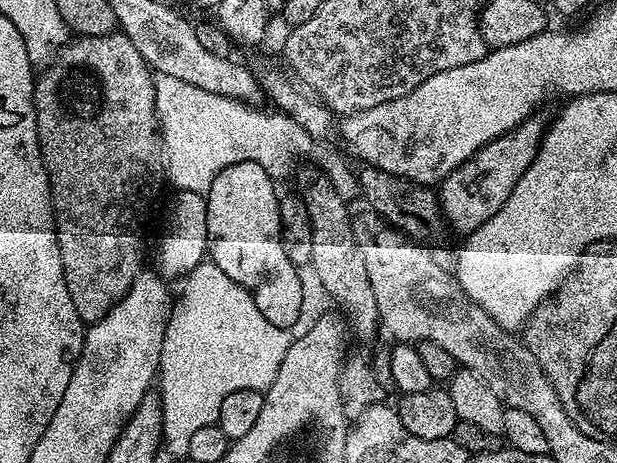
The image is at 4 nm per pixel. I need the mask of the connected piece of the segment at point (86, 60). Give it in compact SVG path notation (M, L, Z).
M112 32L110 34L102 34L101 36L75 36L66 44L58 47L57 53L42 67L41 73L35 80L35 123L37 124L37 132L39 133L39 150L43 153L43 162L47 166L47 179L51 185L51 208L55 212L55 231L57 232L57 240L61 248L61 264L65 272L65 284L69 288L69 296L73 296L73 308L77 308L77 316L80 323L94 324L101 321L110 312L122 298L127 295L129 288L141 276L139 270L143 266L143 221L147 218L147 209L151 206L151 201L159 194L163 182L165 186L165 159L161 153L161 135L159 133L159 123L155 112L155 78L153 71L148 66L147 61L141 56L141 52L137 52L137 48L133 46L133 40L126 38L121 32Z

